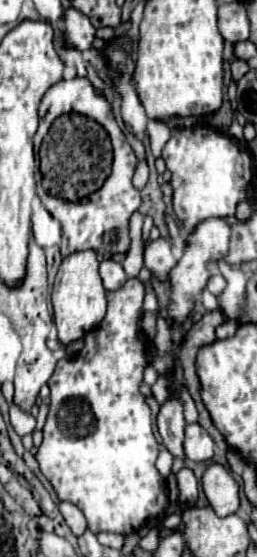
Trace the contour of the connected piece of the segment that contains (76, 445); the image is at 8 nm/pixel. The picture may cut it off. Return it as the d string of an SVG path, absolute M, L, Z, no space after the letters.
M129 278L119 290L107 292L107 314L95 330L83 336L83 348L73 358L61 358L57 362L47 382L51 388L51 404L35 460L57 492L57 498L75 504L85 514L93 534L133 534L149 518L161 516L169 504L165 480L155 468L159 444L151 430L151 408L139 392L143 372L149 364L147 342L139 336L137 328L143 296L145 286L139 278Z

